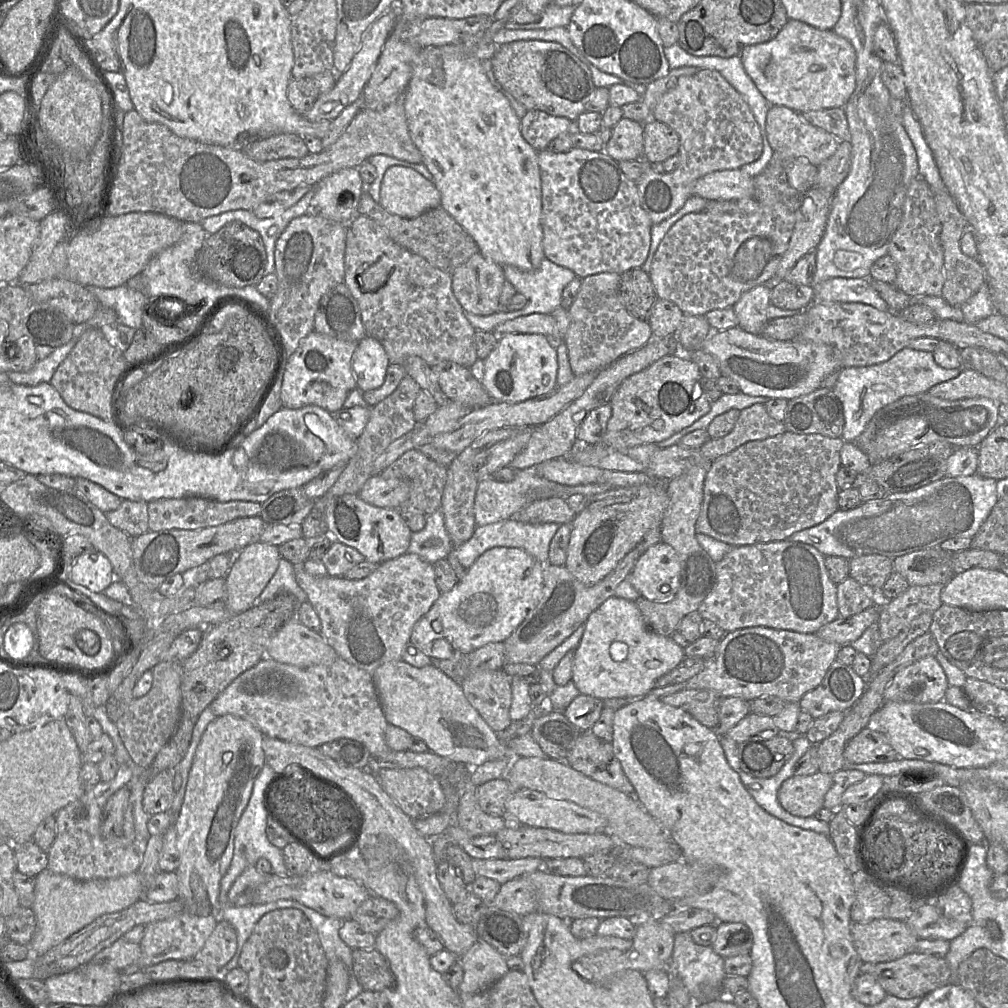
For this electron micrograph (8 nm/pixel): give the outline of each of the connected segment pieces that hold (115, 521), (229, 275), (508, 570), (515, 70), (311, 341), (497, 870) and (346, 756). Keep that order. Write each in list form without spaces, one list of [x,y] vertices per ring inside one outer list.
[[[122,500],[119,508],[105,513],[110,524],[130,538],[149,531],[148,503],[144,501]]]
[[[230,222],[214,234],[207,235],[198,255],[197,267],[208,281],[231,288],[256,286],[265,276],[266,251],[260,235],[241,222]]]
[[[495,547],[485,551],[449,591],[441,593],[430,610],[413,626],[410,642],[430,658],[446,659],[454,651],[469,654],[488,643],[504,642],[540,602],[544,564],[520,548]]]
[[[522,40],[502,44],[497,47],[491,62],[496,80],[527,110],[543,111],[575,121],[581,113],[585,112],[586,104],[595,90],[592,74],[587,66],[557,42]]]
[[[315,331],[303,338],[294,354],[286,360],[281,387],[283,408],[299,409],[307,405],[315,405],[330,413],[342,409],[350,392],[357,388],[356,378],[352,371],[352,358],[357,344],[358,342],[340,340]]]
[[[537,857],[517,859],[477,859],[472,866],[476,876],[484,876],[504,884],[528,873],[543,869],[545,860]]]
[[[338,739],[327,742],[317,749],[341,765],[365,769],[372,755],[365,745],[351,739]]]

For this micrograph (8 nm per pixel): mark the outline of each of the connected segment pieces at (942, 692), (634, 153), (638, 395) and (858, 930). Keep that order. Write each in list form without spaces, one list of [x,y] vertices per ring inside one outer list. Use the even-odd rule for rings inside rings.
[[[928,656],[896,673],[884,691],[884,700],[939,702],[944,700],[948,687],[943,668],[934,656]]]
[[[622,117],[611,129],[605,152],[617,162],[643,158],[643,124]]]
[[[670,354],[628,377],[613,394],[610,406],[612,415],[598,444],[629,449],[671,437],[707,414],[711,403],[703,388],[703,376],[688,354]]]
[[[876,919],[869,923],[853,923],[854,947],[864,964],[897,960],[913,951],[918,937],[904,921]]]

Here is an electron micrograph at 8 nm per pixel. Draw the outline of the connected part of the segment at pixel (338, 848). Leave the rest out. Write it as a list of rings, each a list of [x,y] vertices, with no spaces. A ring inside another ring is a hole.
[[[288,768],[283,775],[278,775],[269,784],[265,800],[269,815],[325,857],[346,852],[357,842],[359,819],[347,794],[321,782],[302,768]]]

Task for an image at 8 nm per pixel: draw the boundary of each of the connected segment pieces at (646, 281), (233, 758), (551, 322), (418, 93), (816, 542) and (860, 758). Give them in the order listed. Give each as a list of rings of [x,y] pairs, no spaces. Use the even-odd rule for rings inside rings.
[[[636,268],[621,274],[619,294],[626,310],[633,317],[648,321],[658,296],[646,271]]]
[[[231,714],[217,717],[209,723],[203,733],[189,772],[183,804],[174,824],[179,852],[179,865],[175,871],[178,879],[177,898],[182,901],[183,910],[174,917],[146,925],[144,937],[140,942],[139,968],[143,969],[166,960],[193,959],[220,920],[220,882],[232,861],[236,827],[251,798],[254,781],[266,763],[262,748],[264,737],[249,721]]]
[[[530,314],[505,321],[498,325],[492,332],[498,337],[508,333],[542,334],[551,340],[551,345],[556,349],[564,342],[560,339],[555,319],[548,314]]]
[[[457,44],[427,46],[418,49],[412,61],[411,79],[400,98],[404,102],[410,136],[422,155],[422,163],[431,172],[434,185],[441,194],[441,207],[473,238],[479,252],[486,259],[501,266],[510,265],[524,271],[537,269],[545,258],[542,246],[542,193],[538,152],[523,138],[520,119],[511,107],[509,100],[491,84],[483,69],[482,61],[474,55],[474,51]]]
[[[978,473],[971,476],[943,477],[914,491],[862,502],[850,510],[838,509],[822,523],[798,531],[787,540],[811,545],[825,557],[840,556],[851,560],[863,555],[879,554],[894,559],[920,550],[940,548],[942,542],[951,538],[973,539],[1000,497],[997,481]]]
[[[868,727],[847,742],[843,755],[853,764],[887,763],[899,758],[887,737]]]

